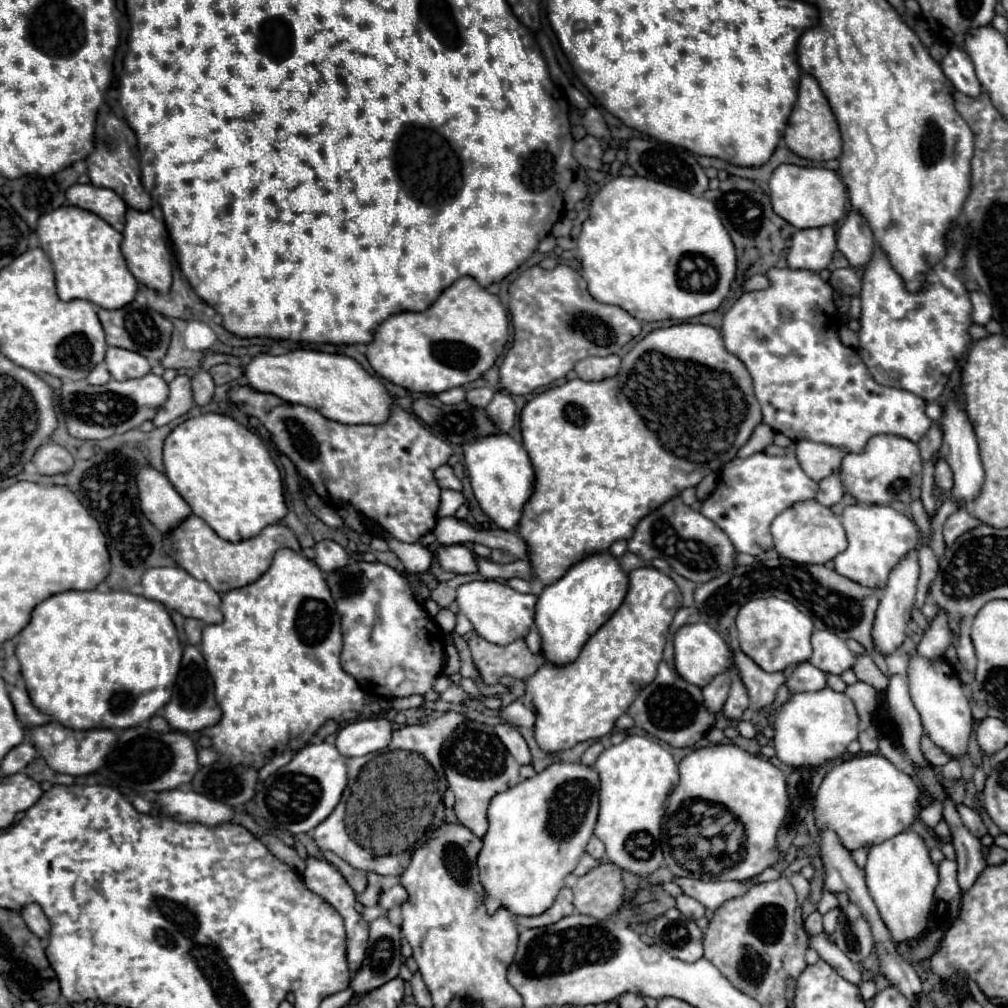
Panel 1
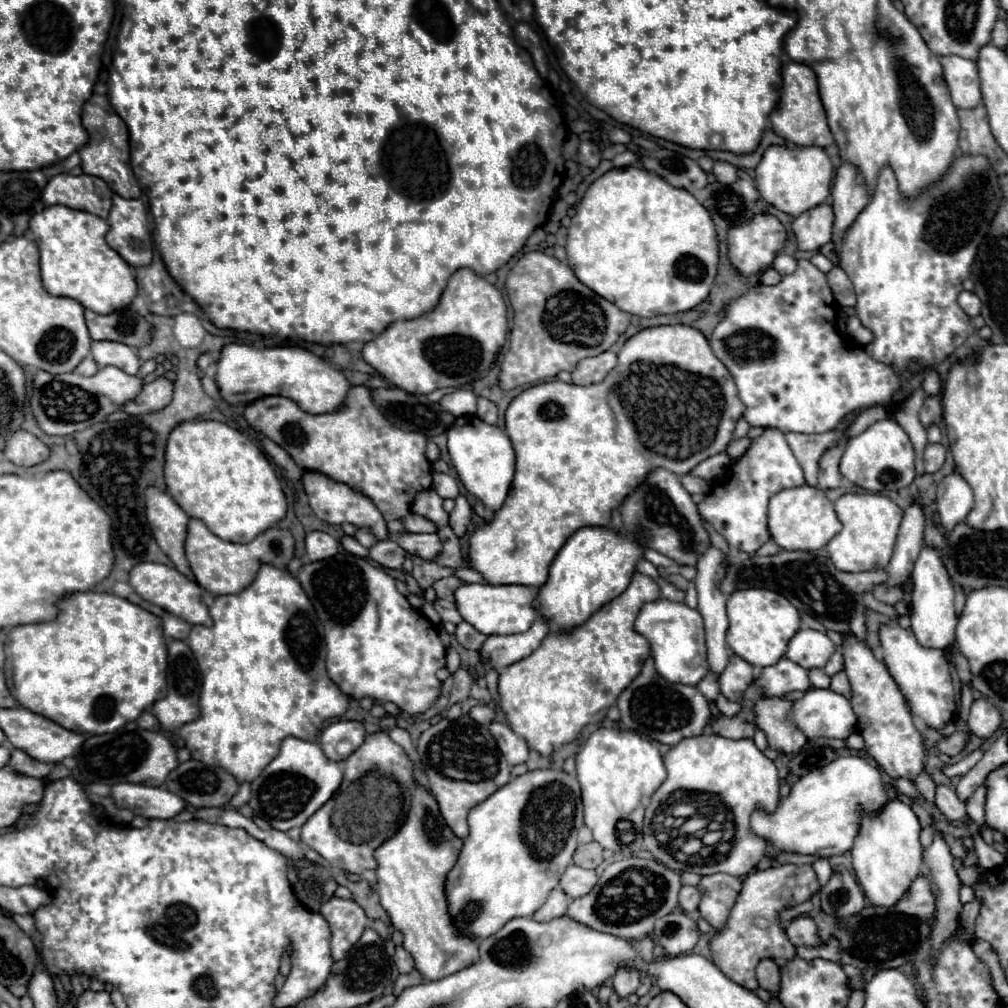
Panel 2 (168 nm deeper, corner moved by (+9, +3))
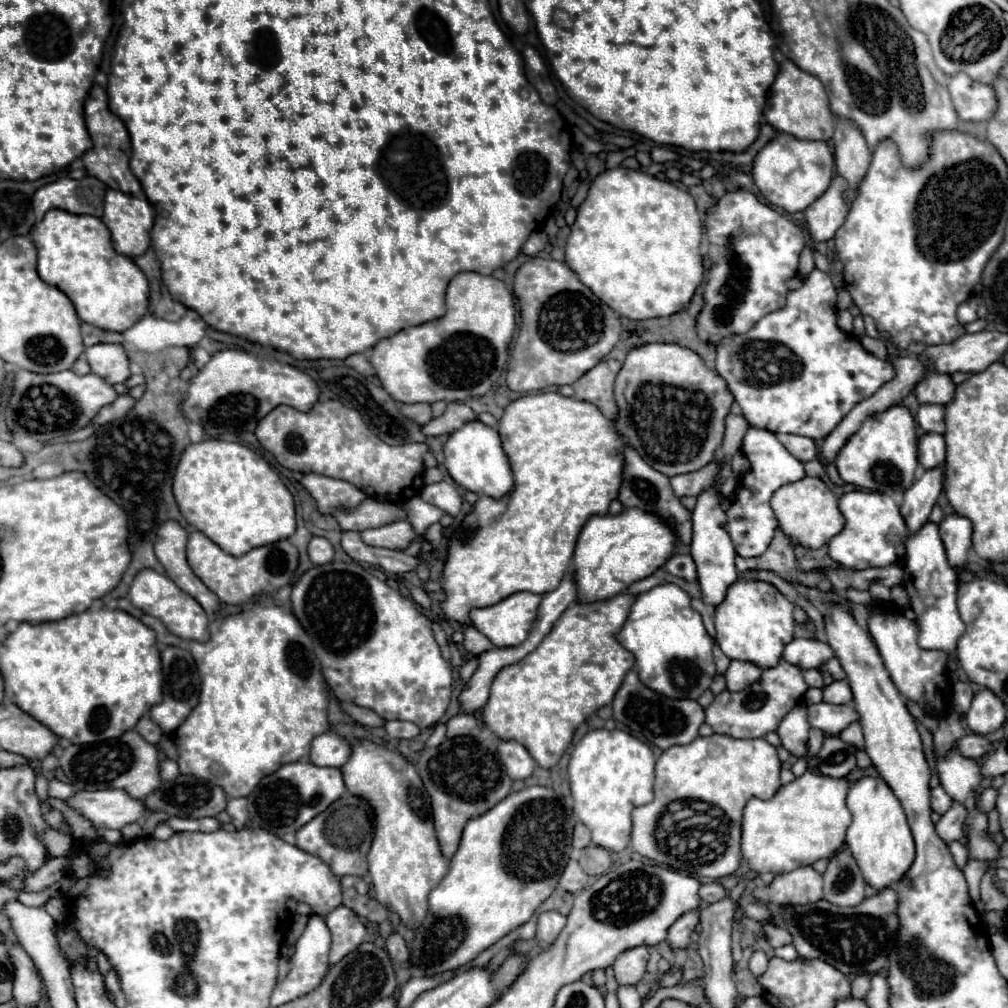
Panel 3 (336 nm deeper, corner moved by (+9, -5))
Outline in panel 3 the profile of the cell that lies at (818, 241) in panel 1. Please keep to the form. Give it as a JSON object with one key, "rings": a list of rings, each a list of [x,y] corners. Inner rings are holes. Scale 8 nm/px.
{"rings":[[[835,176],[827,192],[803,212],[807,232],[813,238],[813,242],[831,240],[835,232],[839,230],[839,226],[845,222],[845,216],[849,212],[845,198],[843,198],[845,186],[847,186],[845,180],[841,180],[841,176]]]}

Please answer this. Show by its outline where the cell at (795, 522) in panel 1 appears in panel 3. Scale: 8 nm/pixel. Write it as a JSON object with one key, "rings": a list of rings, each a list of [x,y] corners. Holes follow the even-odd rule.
{"rings":[[[805,476],[797,484],[787,484],[785,488],[779,488],[771,498],[771,508],[783,534],[789,540],[811,550],[825,546],[833,536],[837,536],[845,528],[845,518],[837,508],[837,498],[819,478]]]}

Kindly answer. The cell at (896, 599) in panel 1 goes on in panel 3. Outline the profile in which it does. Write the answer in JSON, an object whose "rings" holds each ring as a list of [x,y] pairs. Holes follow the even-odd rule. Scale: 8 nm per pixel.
{"rings":[[[933,468],[927,470],[919,480],[913,482],[909,490],[903,494],[901,516],[909,528],[909,534],[915,534],[929,522],[931,508],[935,506],[939,494],[943,490],[943,470]]]}

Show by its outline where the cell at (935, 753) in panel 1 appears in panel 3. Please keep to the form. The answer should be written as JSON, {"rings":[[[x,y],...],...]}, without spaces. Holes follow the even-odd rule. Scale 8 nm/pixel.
{"rings":[[[967,734],[955,742],[955,750],[965,758],[981,758],[989,752],[989,748],[991,748],[989,740],[977,734]]]}

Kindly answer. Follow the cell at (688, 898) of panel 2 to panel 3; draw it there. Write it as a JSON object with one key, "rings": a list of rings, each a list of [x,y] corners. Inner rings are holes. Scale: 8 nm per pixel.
{"rings":[[[717,882],[701,884],[701,888],[699,888],[699,898],[701,898],[701,902],[707,902],[707,904],[713,904],[713,902],[725,898],[727,894],[729,892],[721,884],[717,884]]]}

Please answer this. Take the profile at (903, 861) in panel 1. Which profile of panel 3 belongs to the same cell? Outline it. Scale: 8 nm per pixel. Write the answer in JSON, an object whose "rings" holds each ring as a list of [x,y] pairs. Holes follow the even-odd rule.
{"rings":[[[871,776],[857,780],[851,786],[847,794],[847,808],[853,816],[853,822],[847,828],[845,844],[857,860],[865,884],[871,886],[875,892],[881,892],[887,886],[899,882],[915,860],[913,834],[907,824],[905,812],[899,800],[893,796],[891,788],[881,778]]]}

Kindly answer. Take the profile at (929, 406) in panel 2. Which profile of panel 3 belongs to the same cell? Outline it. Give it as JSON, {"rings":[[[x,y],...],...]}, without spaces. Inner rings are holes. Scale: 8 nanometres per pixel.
{"rings":[[[927,374],[915,388],[915,396],[919,404],[949,404],[955,396],[955,384],[949,376]]]}

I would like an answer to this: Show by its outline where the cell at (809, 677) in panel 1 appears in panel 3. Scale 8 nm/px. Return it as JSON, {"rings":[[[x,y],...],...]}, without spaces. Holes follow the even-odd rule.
{"rings":[[[781,660],[775,668],[763,670],[761,680],[757,680],[757,684],[751,684],[747,690],[723,690],[719,696],[715,696],[713,704],[705,708],[705,722],[713,728],[715,734],[731,738],[763,738],[767,732],[777,728],[781,716],[785,716],[785,712],[789,712],[793,704],[801,702],[807,688],[809,686],[803,680],[803,672],[797,666]]]}

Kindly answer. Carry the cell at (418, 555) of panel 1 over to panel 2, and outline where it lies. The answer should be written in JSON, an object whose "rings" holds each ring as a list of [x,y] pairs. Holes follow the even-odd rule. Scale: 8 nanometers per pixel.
{"rings":[[[309,470],[303,474],[301,482],[303,482],[303,488],[305,488],[307,496],[309,496],[309,506],[313,508],[313,512],[321,520],[325,520],[329,524],[345,524],[345,522],[351,522],[357,528],[367,526],[367,528],[371,528],[371,532],[379,540],[385,540],[387,538],[387,522],[385,522],[385,518],[381,516],[381,512],[377,510],[377,506],[363,492],[359,492],[359,490],[347,486],[347,484],[341,484],[341,482],[325,476],[325,474],[321,474],[321,472],[309,472]]]}

